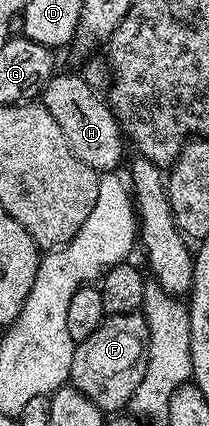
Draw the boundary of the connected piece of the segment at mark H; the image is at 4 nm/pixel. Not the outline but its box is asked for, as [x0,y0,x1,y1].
[41,73,125,172]

